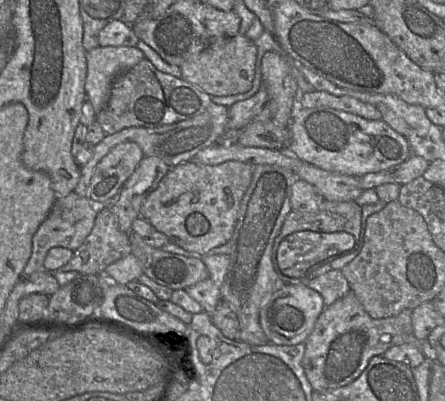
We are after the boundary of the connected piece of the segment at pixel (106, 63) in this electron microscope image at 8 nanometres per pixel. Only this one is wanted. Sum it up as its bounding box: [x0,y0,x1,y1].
[84,46,145,114]

